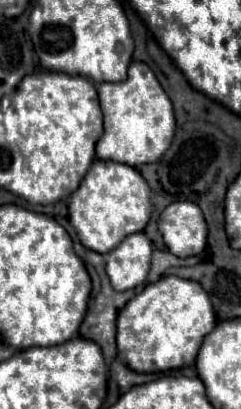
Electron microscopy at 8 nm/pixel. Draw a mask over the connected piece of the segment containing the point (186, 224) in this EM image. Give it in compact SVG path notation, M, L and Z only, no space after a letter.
M173 202L159 216L159 232L171 254L197 256L207 246L207 224L197 204Z

